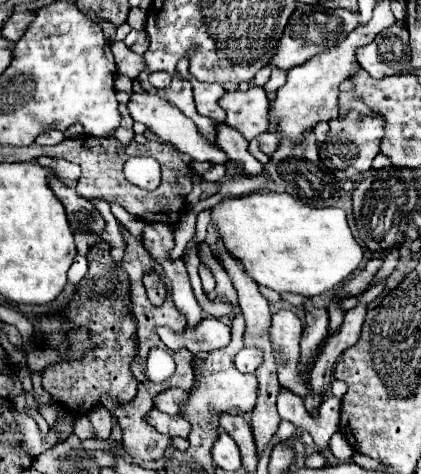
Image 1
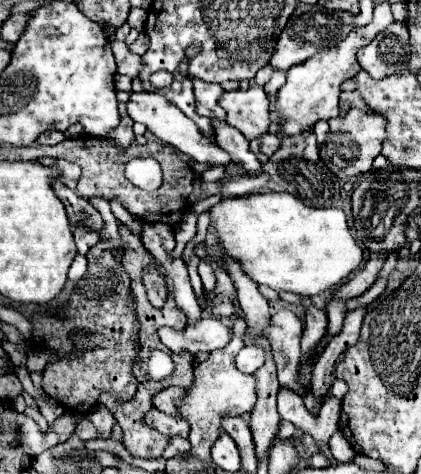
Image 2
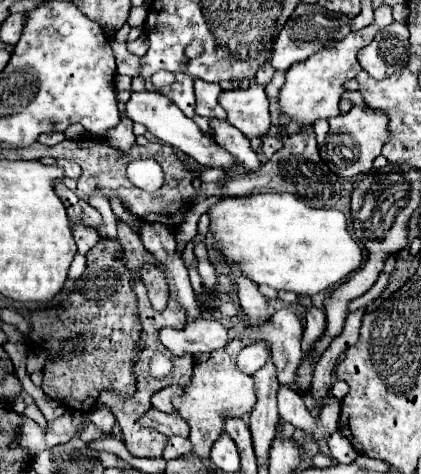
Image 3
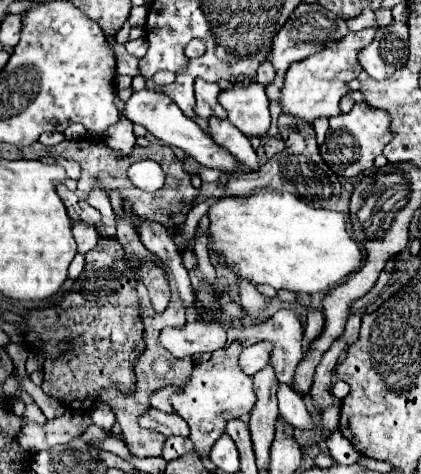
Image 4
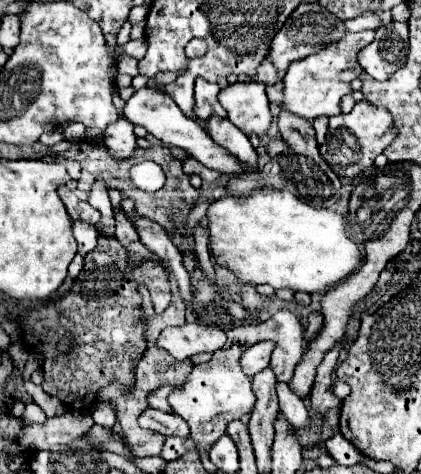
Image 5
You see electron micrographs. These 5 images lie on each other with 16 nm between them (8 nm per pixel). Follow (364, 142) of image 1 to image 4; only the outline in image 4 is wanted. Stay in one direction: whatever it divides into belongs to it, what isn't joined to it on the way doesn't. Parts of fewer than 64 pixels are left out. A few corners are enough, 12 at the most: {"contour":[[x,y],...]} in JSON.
{"contour":[[360,102],[330,120],[320,146],[338,176],[372,168],[390,116]]}

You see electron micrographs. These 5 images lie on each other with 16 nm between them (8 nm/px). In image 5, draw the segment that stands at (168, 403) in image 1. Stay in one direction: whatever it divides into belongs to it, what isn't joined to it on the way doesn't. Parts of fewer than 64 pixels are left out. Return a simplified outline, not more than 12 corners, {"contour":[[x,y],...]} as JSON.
{"contour":[[162,386],[148,394],[150,408],[172,412],[168,394],[172,386]]}

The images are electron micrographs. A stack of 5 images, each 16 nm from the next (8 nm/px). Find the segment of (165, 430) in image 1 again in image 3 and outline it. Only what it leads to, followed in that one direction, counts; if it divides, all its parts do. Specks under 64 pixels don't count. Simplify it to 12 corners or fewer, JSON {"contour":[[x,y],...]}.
{"contour":[[150,408],[140,424],[164,436],[188,438],[188,422],[178,414]]}

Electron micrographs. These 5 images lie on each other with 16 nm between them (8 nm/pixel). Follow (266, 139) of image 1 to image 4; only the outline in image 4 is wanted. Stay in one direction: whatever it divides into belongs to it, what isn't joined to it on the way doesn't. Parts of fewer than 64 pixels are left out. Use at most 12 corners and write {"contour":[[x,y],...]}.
{"contour":[[271,137],[263,148],[271,158],[285,148],[282,139]]}

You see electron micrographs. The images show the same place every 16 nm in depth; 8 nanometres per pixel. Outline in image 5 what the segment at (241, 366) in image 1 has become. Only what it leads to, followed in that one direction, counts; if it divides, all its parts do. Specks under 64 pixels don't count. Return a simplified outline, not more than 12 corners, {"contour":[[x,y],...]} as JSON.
{"contour":[[272,340],[242,352],[240,364],[248,378],[268,368],[276,348]]}

